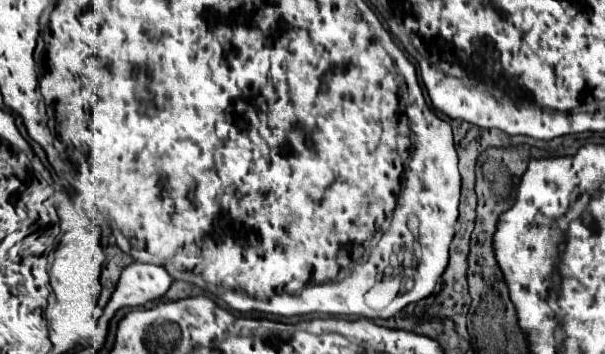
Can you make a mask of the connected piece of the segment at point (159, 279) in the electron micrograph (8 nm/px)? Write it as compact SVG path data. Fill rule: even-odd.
M135 261L129 267L125 267L119 283L105 307L105 315L101 317L101 323L97 327L99 329L97 335L109 331L109 321L117 309L145 305L147 301L161 299L167 293L167 289L171 287L171 283L173 283L171 275L159 265Z

